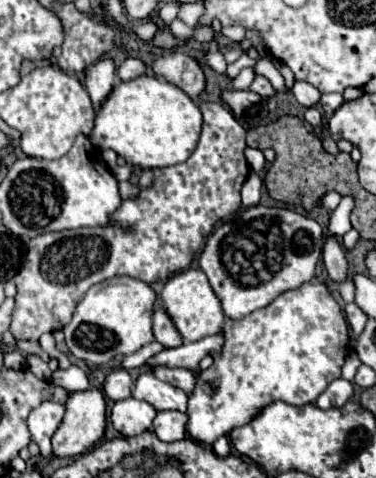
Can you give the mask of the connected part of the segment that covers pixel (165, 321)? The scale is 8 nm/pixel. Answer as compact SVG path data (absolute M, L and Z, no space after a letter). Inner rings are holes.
M163 307L153 311L153 335L163 347L179 347L183 343L177 327Z

